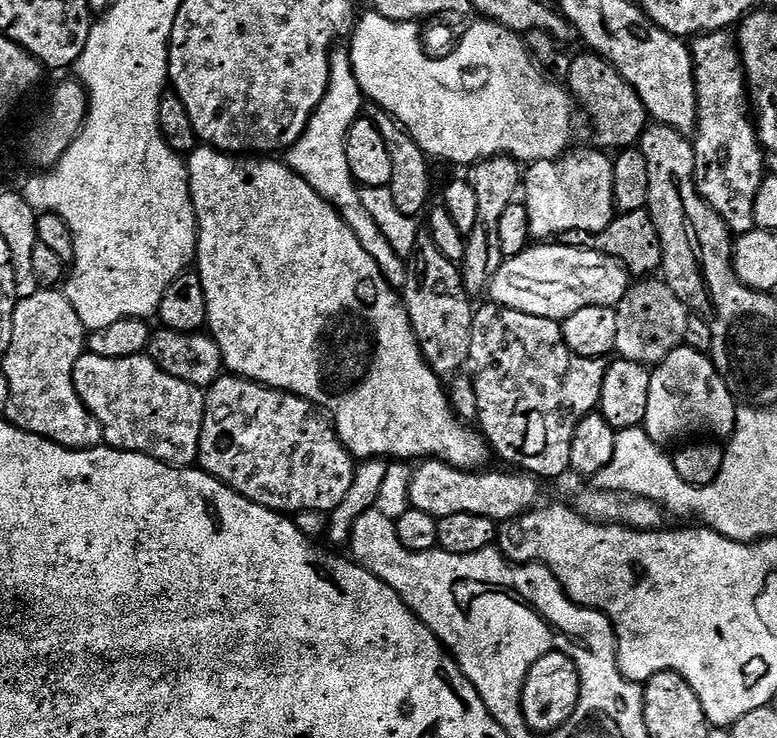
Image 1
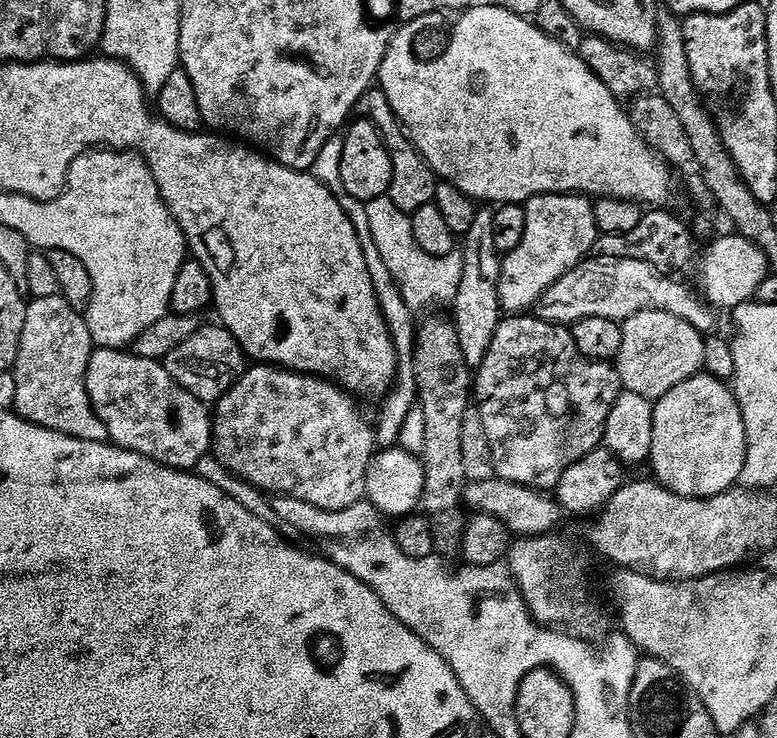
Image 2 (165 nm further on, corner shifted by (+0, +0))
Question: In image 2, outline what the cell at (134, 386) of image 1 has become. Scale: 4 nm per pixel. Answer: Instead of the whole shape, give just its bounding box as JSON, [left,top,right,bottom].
[86,348,213,470]

